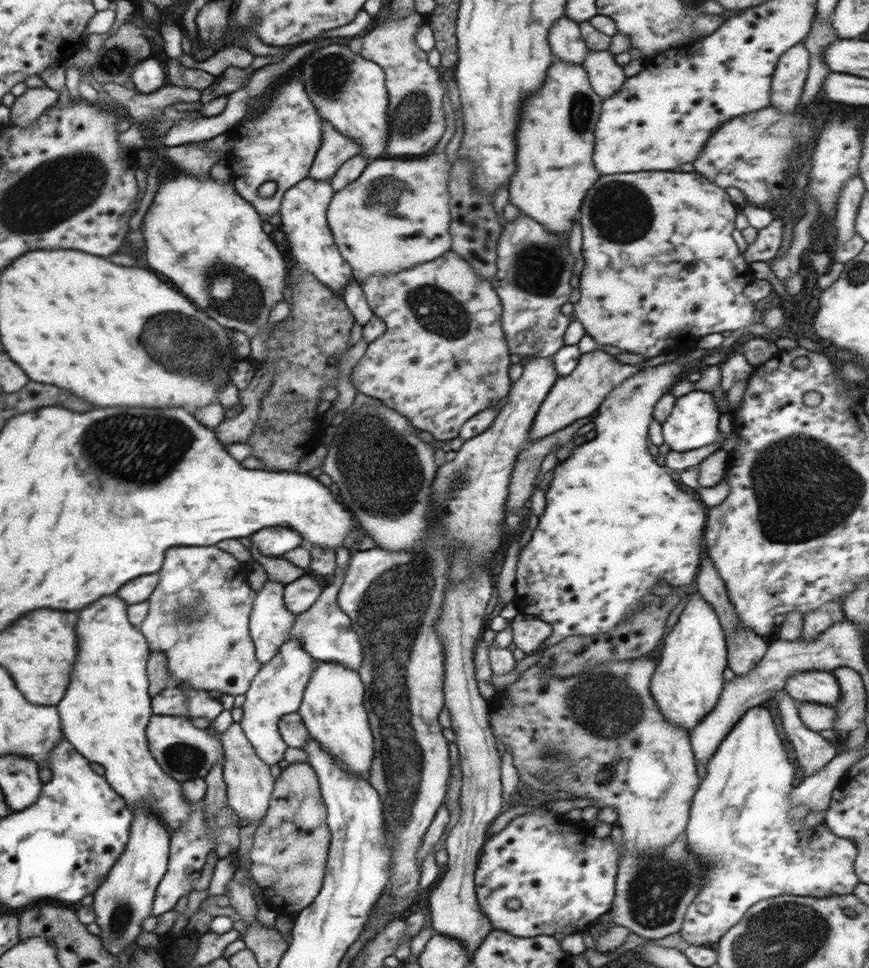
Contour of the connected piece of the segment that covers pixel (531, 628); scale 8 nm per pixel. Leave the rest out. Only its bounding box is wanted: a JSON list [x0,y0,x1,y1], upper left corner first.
[511,615,552,654]

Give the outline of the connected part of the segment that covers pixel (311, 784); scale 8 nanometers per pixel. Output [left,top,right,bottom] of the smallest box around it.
[250,762,331,913]

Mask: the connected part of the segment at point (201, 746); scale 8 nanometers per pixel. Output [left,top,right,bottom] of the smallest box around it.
[146,715,224,782]

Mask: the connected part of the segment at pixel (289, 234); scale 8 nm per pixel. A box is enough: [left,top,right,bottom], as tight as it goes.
[279,176,355,296]

